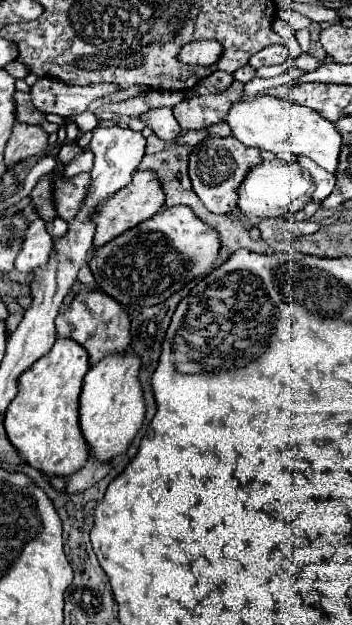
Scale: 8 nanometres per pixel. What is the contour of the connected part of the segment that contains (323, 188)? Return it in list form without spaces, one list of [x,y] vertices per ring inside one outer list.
[[[300,156],[298,158],[298,164],[302,166],[302,168],[306,168],[310,174],[312,174],[312,178],[314,178],[314,184],[316,184],[316,192],[314,192],[314,202],[322,202],[332,190],[334,190],[334,186],[336,186],[336,176],[334,174],[330,174],[330,172],[326,172],[324,168],[320,168],[318,164],[314,164],[310,158],[306,158],[306,156]]]

